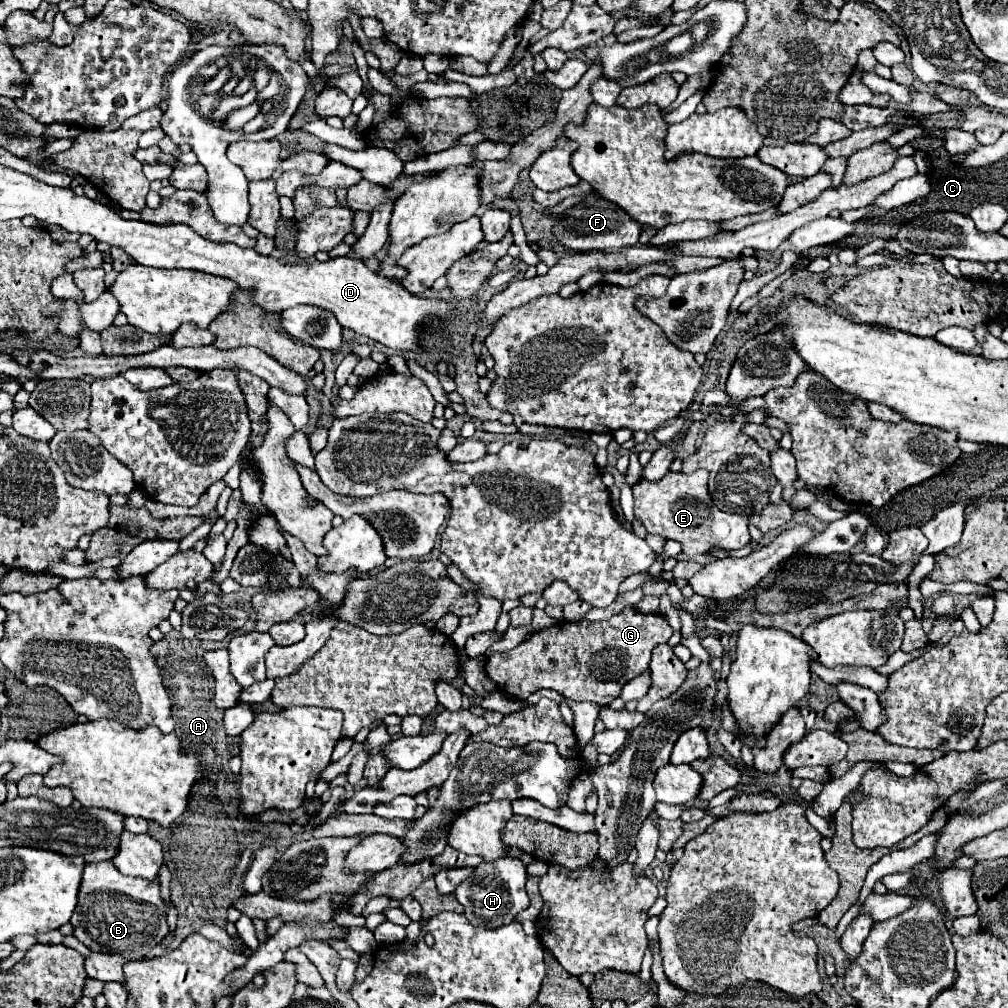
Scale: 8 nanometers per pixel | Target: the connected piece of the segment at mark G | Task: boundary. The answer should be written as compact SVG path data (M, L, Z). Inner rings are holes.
M624 608L620 614L612 616L610 620L600 620L600 622L588 622L582 620L578 624L574 622L560 622L552 628L534 632L528 640L520 642L516 648L508 652L492 652L486 658L486 674L488 678L498 686L500 692L506 692L508 696L514 696L518 700L524 700L526 696L548 688L564 696L566 700L574 702L594 702L598 706L608 706L618 698L618 690L630 678L636 678L642 674L642 670L648 668L650 656L654 646L668 642L672 636L672 628L666 622L662 614L638 614L634 608Z

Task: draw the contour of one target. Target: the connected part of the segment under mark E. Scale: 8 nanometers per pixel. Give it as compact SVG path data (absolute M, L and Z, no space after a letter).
M696 470L694 474L668 472L660 482L640 480L634 492L634 514L636 520L650 534L658 534L666 540L678 540L682 544L682 552L692 558L696 554L704 554L712 548L738 550L750 542L748 534L748 518L740 514L728 514L718 510L708 494L708 472Z

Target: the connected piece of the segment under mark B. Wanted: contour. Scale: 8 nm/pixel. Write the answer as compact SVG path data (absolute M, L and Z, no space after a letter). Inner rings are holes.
M92 862L84 866L78 892L78 910L72 914L74 936L94 952L120 954L126 960L142 958L166 934L166 904L160 898L160 884L130 878L118 872L112 862Z

